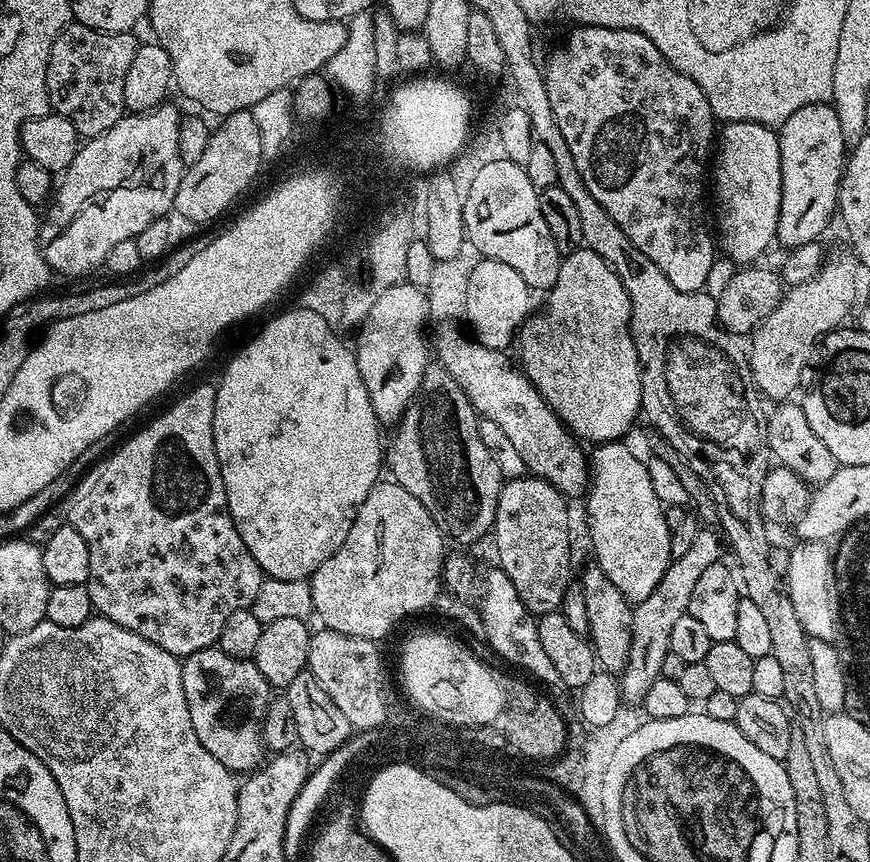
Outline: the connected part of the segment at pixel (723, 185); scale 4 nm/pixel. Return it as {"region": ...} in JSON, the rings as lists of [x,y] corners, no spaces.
{"region":[[[754,122],[725,123],[721,128],[724,129],[718,132],[714,167],[710,172],[711,183],[712,180],[716,183],[716,200],[721,208],[718,240],[724,243],[723,255],[744,266],[759,261],[756,259],[776,240],[782,198],[780,138],[765,124]]]}

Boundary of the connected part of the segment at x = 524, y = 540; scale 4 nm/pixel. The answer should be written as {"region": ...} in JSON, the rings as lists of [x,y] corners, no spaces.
{"region":[[[531,474],[509,479],[500,490],[494,525],[498,566],[514,582],[518,598],[537,617],[557,611],[568,585],[574,580],[568,504],[550,481]]]}

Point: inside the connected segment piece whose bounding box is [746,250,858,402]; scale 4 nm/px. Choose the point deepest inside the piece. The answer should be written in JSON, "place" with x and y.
{"place":[781,345]}

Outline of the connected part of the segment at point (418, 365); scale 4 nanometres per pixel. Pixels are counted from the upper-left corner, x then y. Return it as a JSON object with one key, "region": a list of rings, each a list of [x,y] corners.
{"region":[[[405,282],[378,294],[370,314],[359,325],[360,337],[354,343],[356,365],[381,425],[395,425],[420,391],[424,370],[430,363],[430,348],[424,345],[424,323],[429,320],[425,289]]]}

